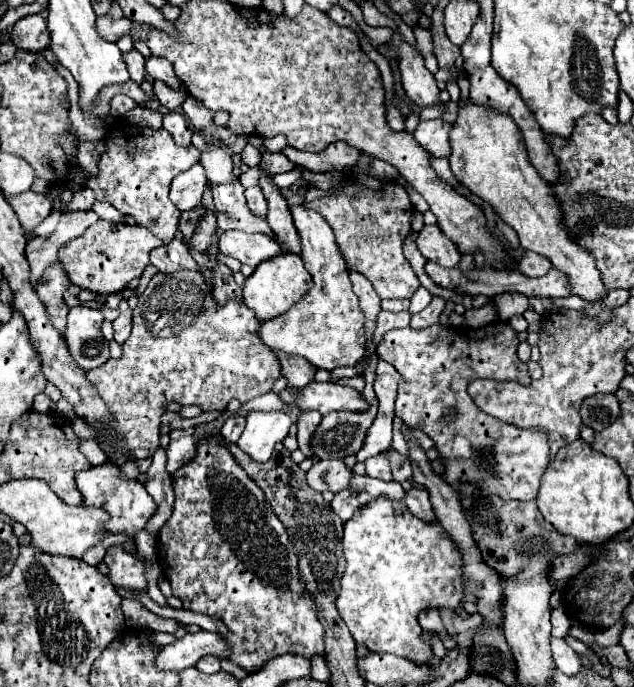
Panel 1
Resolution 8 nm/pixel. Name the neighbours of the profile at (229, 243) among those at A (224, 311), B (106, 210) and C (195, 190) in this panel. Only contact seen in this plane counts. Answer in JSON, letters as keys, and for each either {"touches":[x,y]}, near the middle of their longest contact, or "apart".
{"A":"apart","B":"apart","C":"apart"}

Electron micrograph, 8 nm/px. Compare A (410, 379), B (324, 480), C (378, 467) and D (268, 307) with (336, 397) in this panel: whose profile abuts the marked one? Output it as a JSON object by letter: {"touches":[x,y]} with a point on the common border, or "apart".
{"A":"apart","B":"apart","C":"apart","D":"apart"}

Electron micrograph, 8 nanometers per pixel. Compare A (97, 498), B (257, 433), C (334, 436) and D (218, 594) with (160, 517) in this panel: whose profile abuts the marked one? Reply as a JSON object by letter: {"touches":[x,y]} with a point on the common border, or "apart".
{"A":{"touches":[153,501]},"B":"apart","C":"apart","D":{"touches":[173,505]}}

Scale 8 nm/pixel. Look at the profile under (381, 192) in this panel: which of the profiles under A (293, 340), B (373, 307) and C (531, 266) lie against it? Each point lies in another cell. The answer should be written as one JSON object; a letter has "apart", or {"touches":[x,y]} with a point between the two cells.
{"A":{"touches":[331,229]},"B":{"touches":[366,280]},"C":"apart"}

